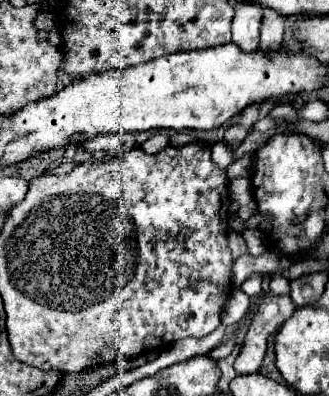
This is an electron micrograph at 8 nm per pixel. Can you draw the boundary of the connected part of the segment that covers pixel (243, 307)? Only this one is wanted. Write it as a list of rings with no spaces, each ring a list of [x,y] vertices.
[[[233,290],[225,308],[223,308],[223,316],[221,316],[221,322],[225,326],[231,326],[231,324],[237,324],[249,310],[249,304],[251,304],[251,298],[247,294],[243,294],[241,290]]]

